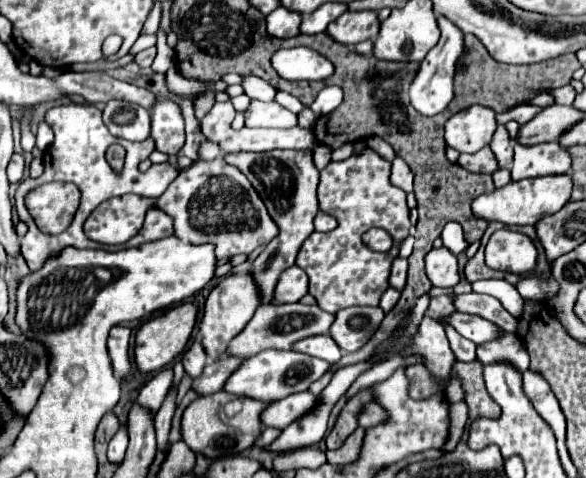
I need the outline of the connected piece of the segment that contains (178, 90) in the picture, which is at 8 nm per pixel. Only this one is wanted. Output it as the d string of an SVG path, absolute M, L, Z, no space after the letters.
M171 67L165 73L165 83L167 89L183 99L197 99L199 95L207 93L207 91L223 91L227 87L227 83L223 81L199 81L199 79L187 79L181 75L179 67Z

